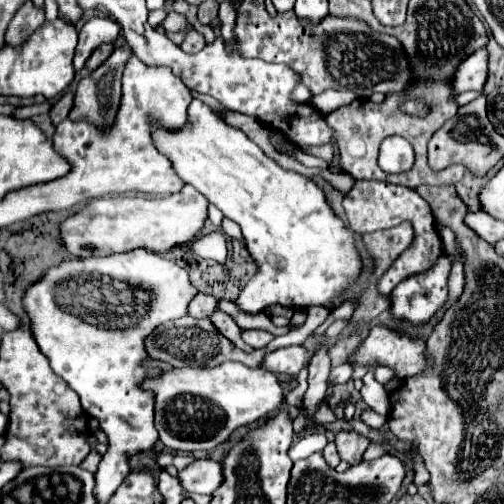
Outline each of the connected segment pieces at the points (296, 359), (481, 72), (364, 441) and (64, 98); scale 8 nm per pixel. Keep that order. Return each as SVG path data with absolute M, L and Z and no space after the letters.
M281 347L281 349L275 349L271 351L269 355L263 357L261 361L261 369L267 369L269 373L275 373L275 375L281 375L281 373L287 373L287 375L297 375L301 371L301 367L305 363L309 363L311 359L311 353L303 347Z
M479 49L473 55L469 55L457 69L455 73L455 81L453 81L453 89L455 93L463 93L463 91L481 91L485 87L487 81L487 49Z
M337 431L335 433L335 445L343 461L349 465L357 465L363 459L365 449L371 445L371 439L355 433L355 431Z
M67 91L67 93L61 95L61 99L53 105L53 109L51 109L51 113L49 113L49 115L51 115L51 123L53 123L53 125L59 125L63 119L67 119L71 107L73 107L73 93Z

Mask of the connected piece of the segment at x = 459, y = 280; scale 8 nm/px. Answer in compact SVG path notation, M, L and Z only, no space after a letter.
M453 259L452 268L448 277L449 299L456 301L462 294L465 285L463 264Z

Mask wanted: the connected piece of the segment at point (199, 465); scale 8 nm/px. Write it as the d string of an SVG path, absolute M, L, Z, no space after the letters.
M197 459L185 469L177 473L181 487L187 493L207 493L211 495L223 481L221 477L221 463L209 459Z

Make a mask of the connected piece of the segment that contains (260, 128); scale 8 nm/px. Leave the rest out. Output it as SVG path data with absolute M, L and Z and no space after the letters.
M227 111L227 115L223 119L225 119L225 123L239 127L249 139L253 139L263 149L263 153L267 153L267 157L273 157L277 153L275 147L269 141L267 125L261 125L261 121L255 121L255 117L247 117L247 115L241 115L241 113Z

